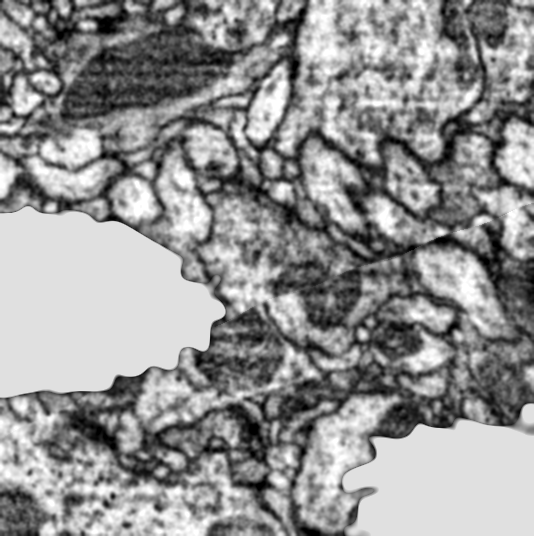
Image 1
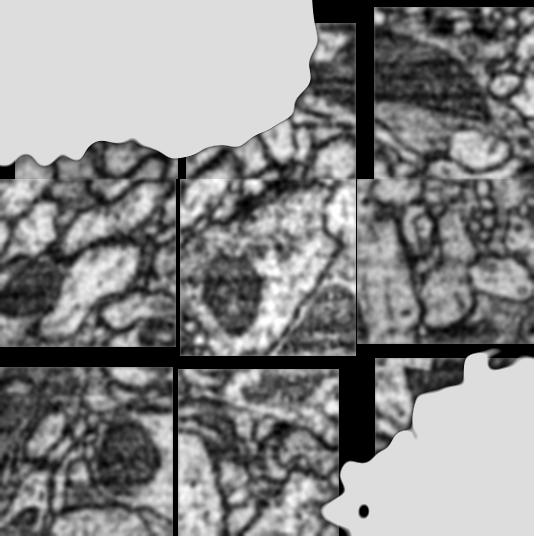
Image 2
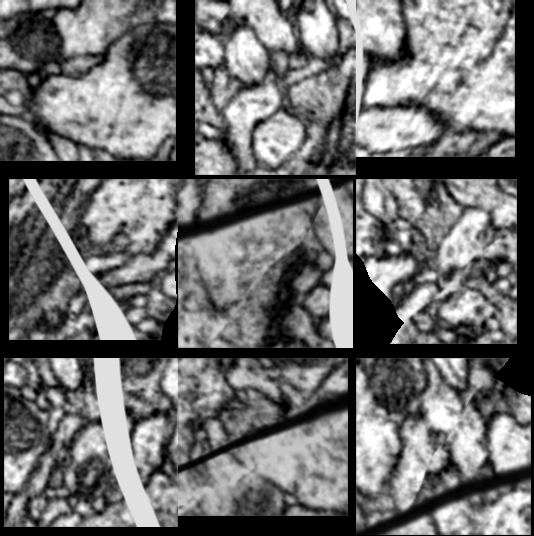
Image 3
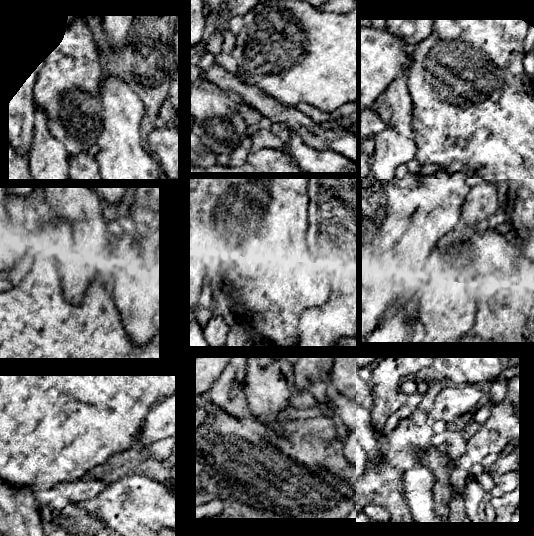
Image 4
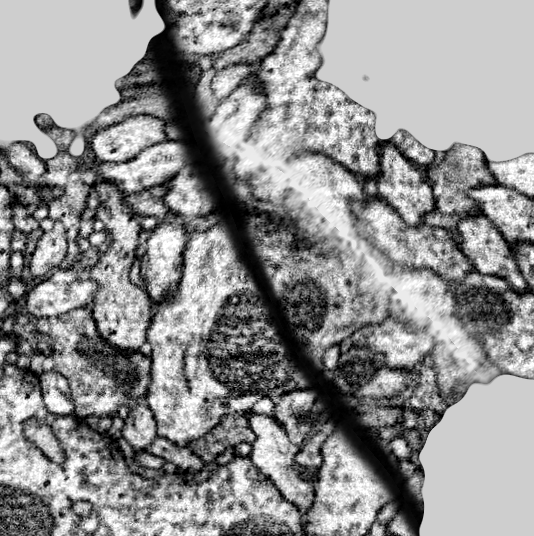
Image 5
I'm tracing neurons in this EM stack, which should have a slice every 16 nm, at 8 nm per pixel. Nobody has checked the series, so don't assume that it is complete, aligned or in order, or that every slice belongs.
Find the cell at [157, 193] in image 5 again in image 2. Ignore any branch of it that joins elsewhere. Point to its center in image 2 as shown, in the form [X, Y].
[434, 192]

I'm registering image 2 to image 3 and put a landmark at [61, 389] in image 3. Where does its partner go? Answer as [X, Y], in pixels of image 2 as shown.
[70, 425]

